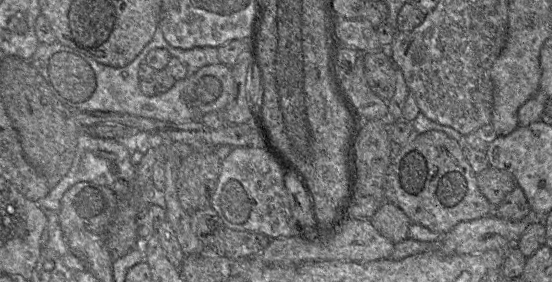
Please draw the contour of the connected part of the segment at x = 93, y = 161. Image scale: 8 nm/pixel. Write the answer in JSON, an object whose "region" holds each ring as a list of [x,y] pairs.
{"region":[[[81,129],[77,138],[75,156],[68,173],[52,188],[48,195],[36,203],[42,209],[59,212],[61,199],[65,192],[80,182],[91,182],[97,185],[111,187],[117,180],[133,183],[136,177],[136,167],[131,164],[131,153],[120,140],[102,139],[92,136],[86,129]]]}

